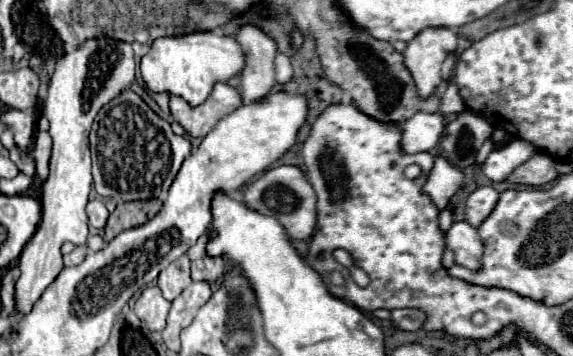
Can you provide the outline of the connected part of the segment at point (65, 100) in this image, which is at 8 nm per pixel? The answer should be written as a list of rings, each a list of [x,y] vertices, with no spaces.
[[[106,37],[86,41],[80,49],[66,53],[58,59],[50,79],[48,99],[44,113],[50,121],[50,135],[54,139],[49,173],[42,183],[42,221],[20,255],[20,279],[16,281],[16,305],[22,313],[28,313],[34,301],[40,299],[44,289],[60,273],[60,245],[65,242],[82,245],[88,239],[86,203],[92,189],[90,175],[90,149],[88,133],[90,125],[102,105],[112,101],[122,89],[130,87],[134,79],[134,53],[130,43],[112,41]]]

